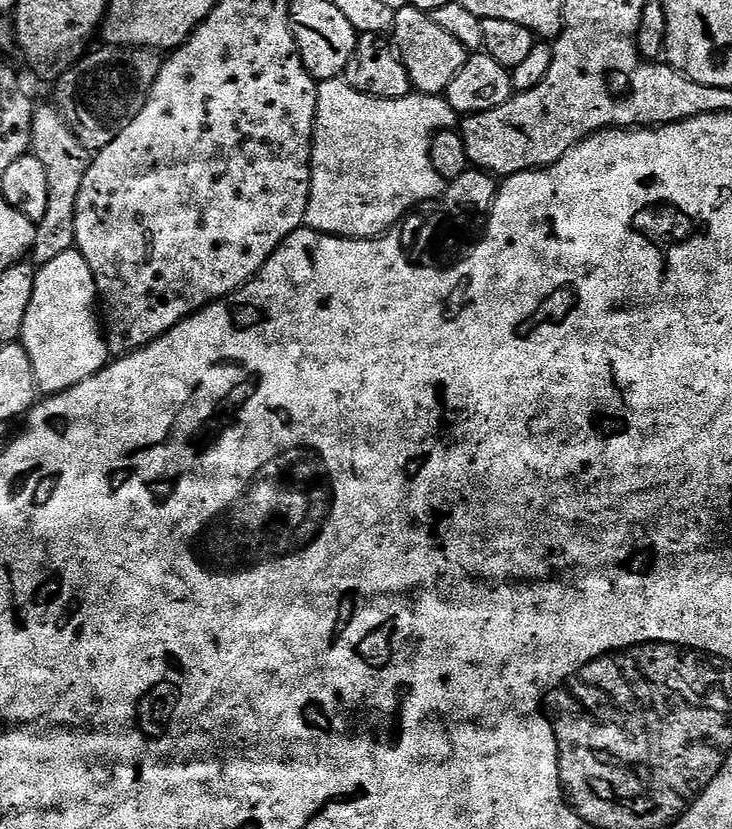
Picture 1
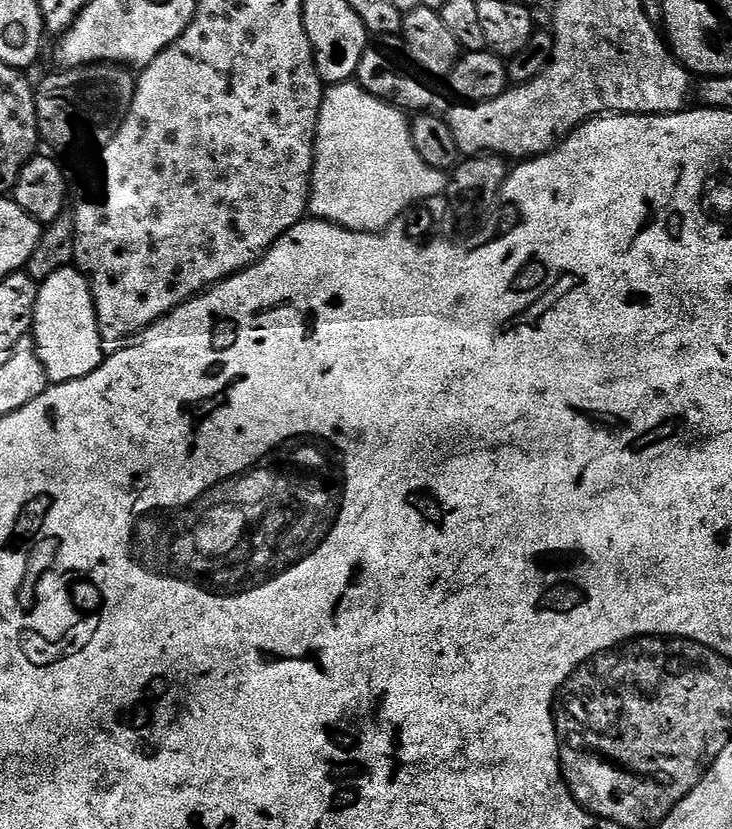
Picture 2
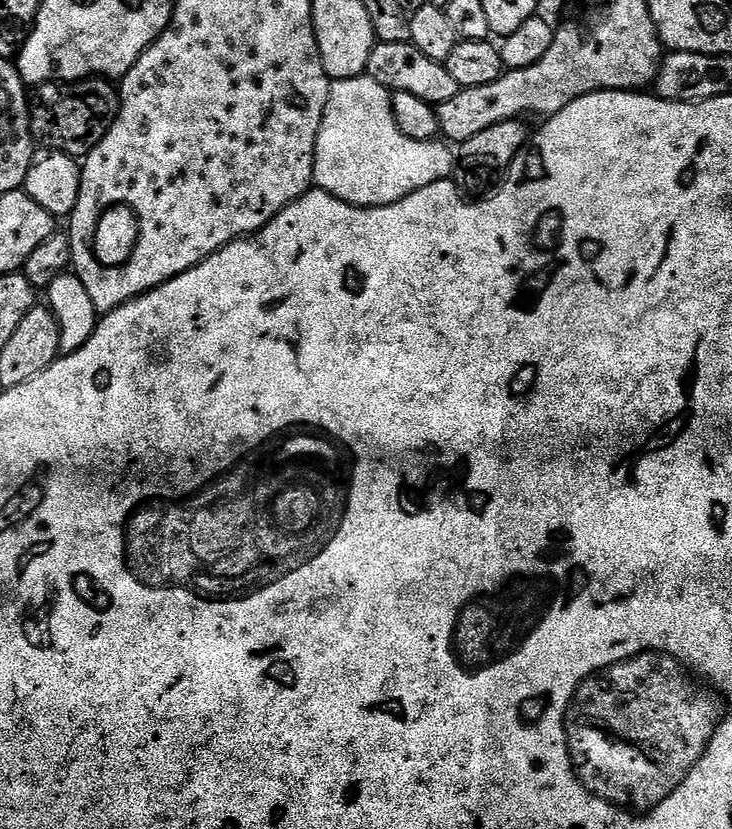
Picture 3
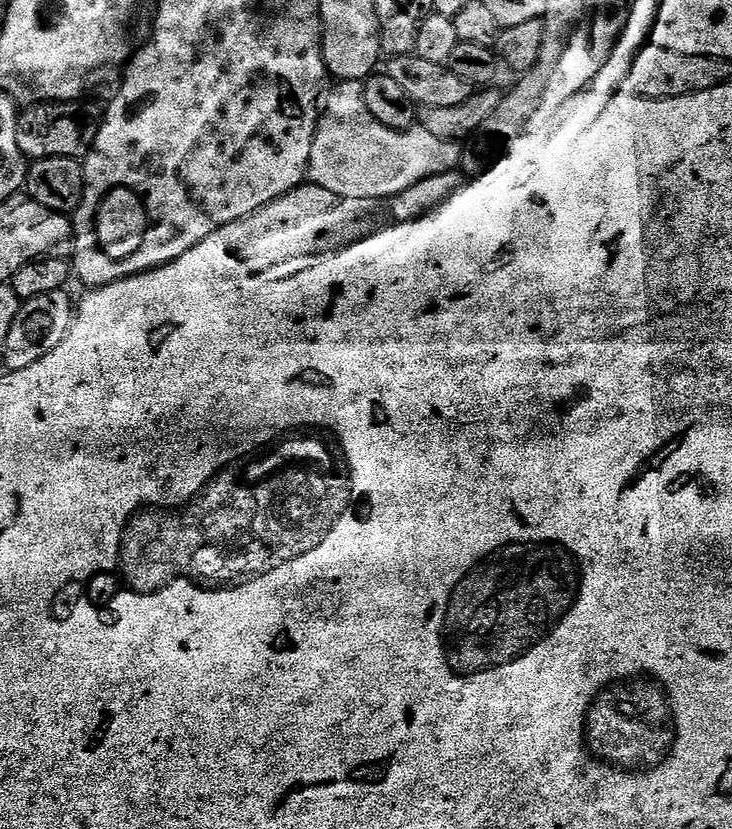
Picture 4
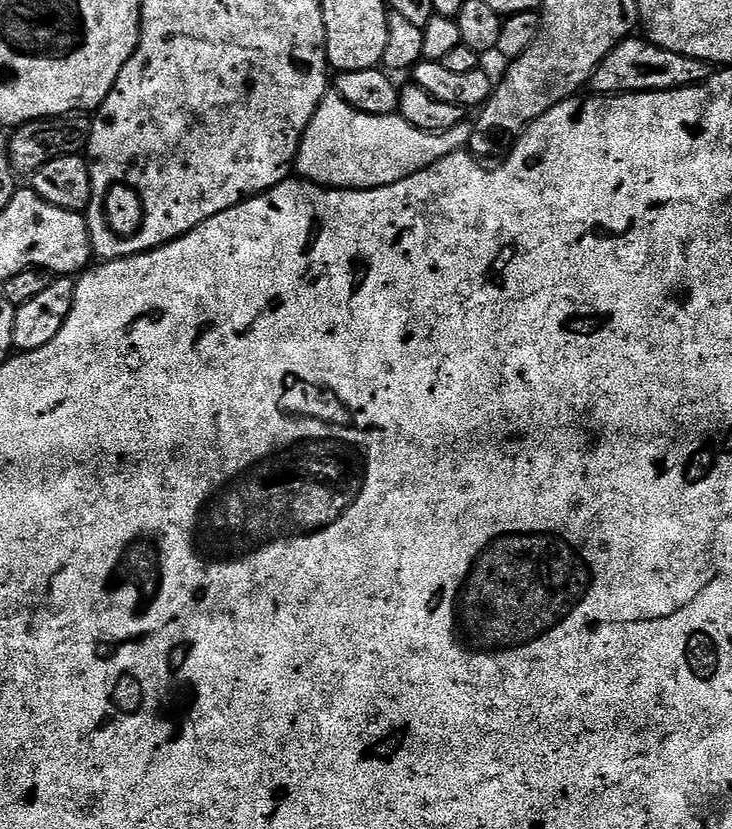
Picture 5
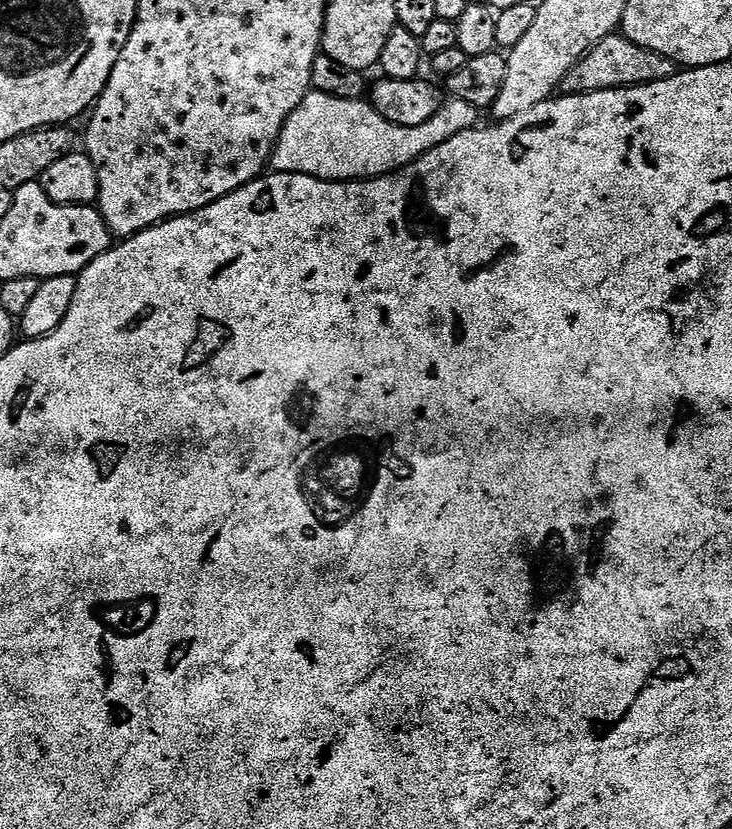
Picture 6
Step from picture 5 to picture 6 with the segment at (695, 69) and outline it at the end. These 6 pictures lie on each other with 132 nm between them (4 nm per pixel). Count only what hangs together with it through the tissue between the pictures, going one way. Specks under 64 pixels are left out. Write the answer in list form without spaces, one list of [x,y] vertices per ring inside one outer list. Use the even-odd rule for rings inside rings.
[[[613,34],[602,38],[598,46],[591,48],[577,64],[570,66],[566,78],[562,78],[559,91],[565,96],[581,96],[615,88],[633,88],[650,82],[662,82],[675,76],[677,71],[678,65],[670,58],[662,58],[662,54],[654,54],[654,50],[646,50],[630,42],[622,34]]]

